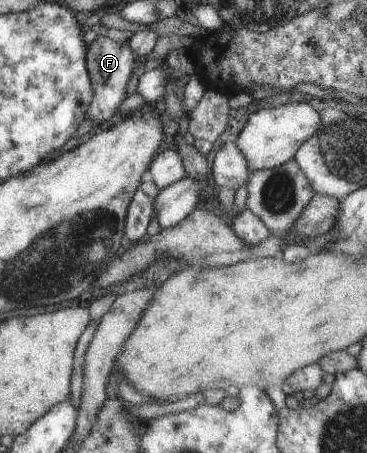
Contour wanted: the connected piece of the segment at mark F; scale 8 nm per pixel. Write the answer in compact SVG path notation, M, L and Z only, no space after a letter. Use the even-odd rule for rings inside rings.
M103 32L95 36L95 39L86 46L85 64L86 72L91 80L91 92L93 98L85 110L86 117L97 126L111 118L119 103L126 98L125 84L130 77L133 64L138 56L129 48L127 41L113 41L107 36L103 36Z

